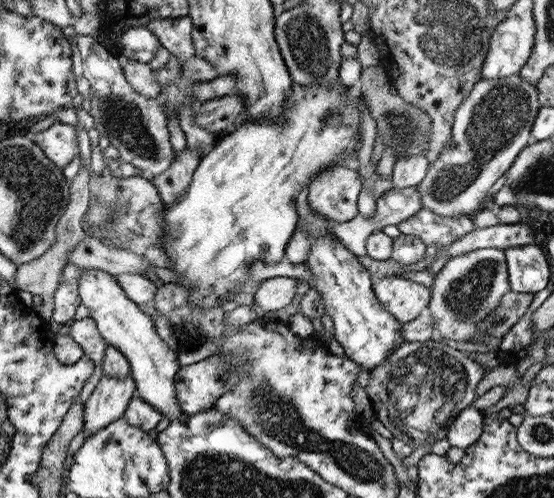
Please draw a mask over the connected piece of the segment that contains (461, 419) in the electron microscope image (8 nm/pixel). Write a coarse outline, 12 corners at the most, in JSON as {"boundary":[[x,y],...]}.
{"boundary":[[464,408],[446,428],[451,447],[466,450],[483,430],[483,413]]}

